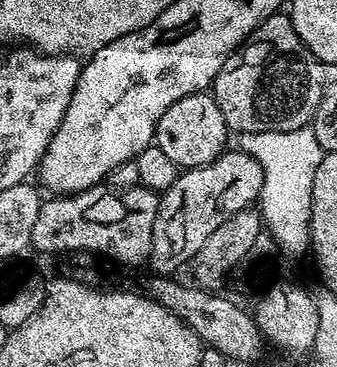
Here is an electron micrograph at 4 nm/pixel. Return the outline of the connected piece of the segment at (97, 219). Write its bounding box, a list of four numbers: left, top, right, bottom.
[31,184,159,266]

